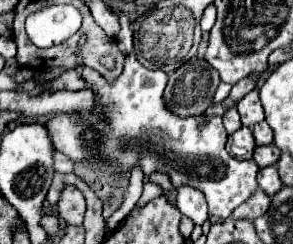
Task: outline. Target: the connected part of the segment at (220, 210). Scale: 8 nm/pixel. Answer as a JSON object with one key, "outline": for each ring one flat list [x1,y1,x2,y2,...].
{"outline":[[130,52,122,74,114,82,106,82,100,72,94,72,94,68,88,66,82,68,82,76,110,108,110,118,106,110,106,116,94,116,94,120,100,120,98,132,102,156,112,162,116,170,132,170,140,164,144,174,152,174,156,170,166,172,176,188,182,184,200,188,208,202,208,214,220,218,228,218,234,208,244,204,258,190,256,162,236,160,224,148,228,134,224,130,222,116,214,116,208,124,200,126,202,116,178,118,166,110,162,100,166,72,142,66,134,52]]}

